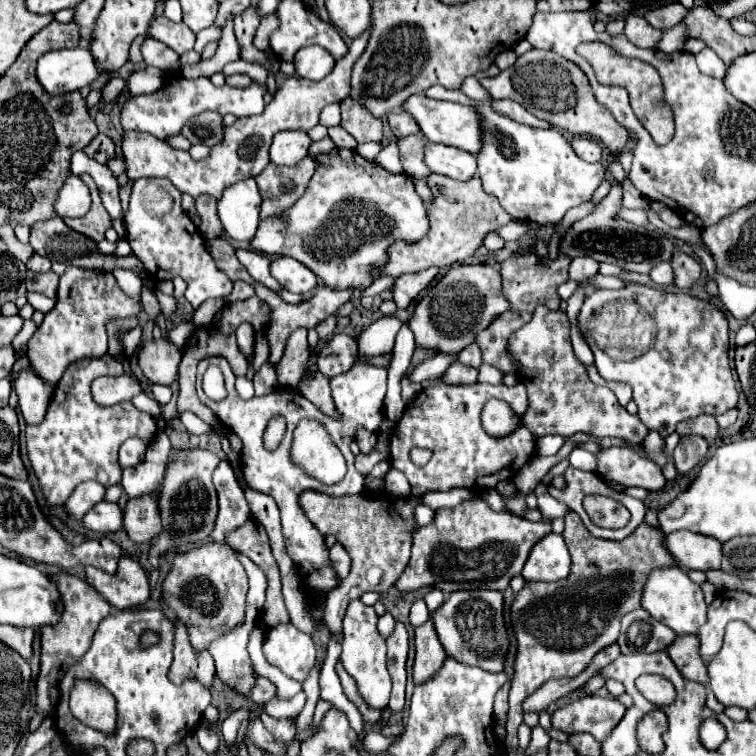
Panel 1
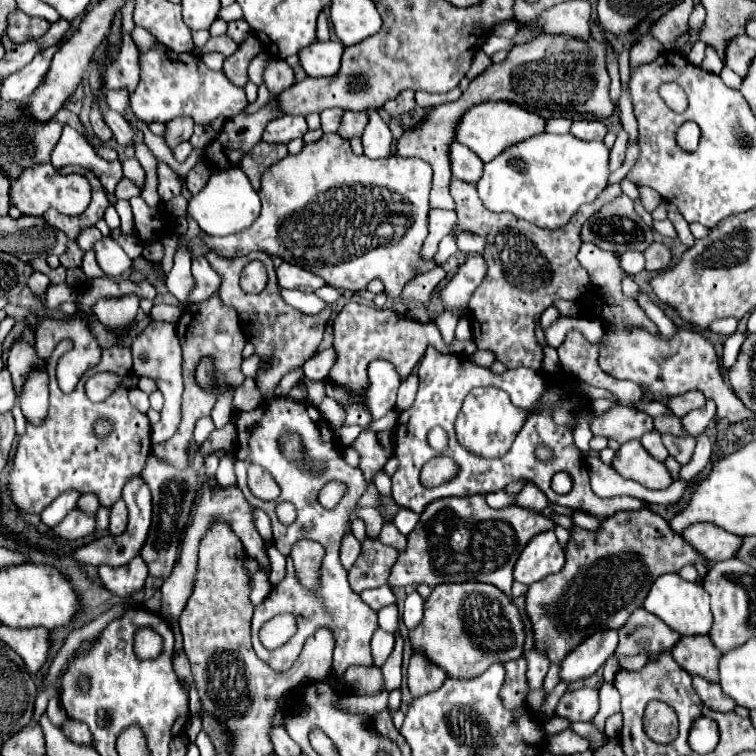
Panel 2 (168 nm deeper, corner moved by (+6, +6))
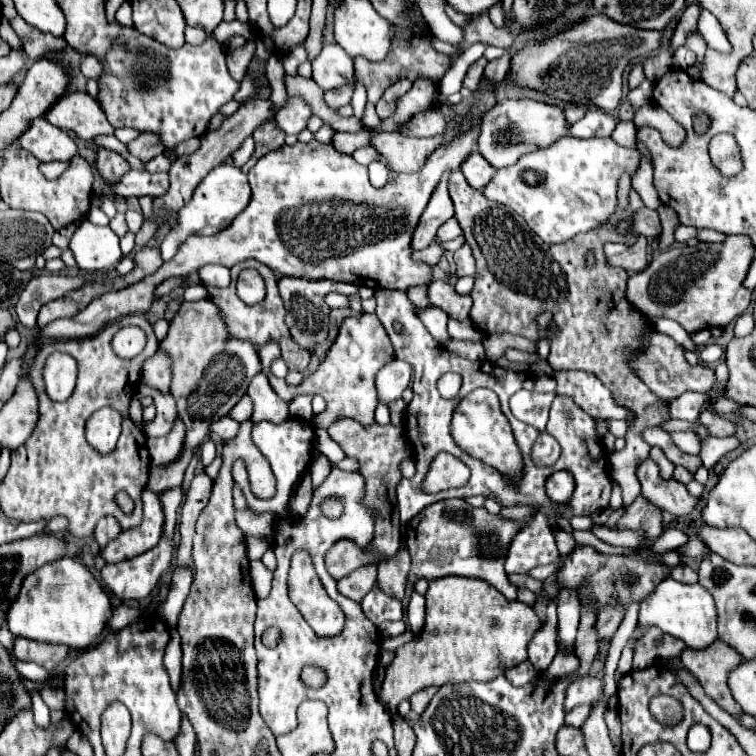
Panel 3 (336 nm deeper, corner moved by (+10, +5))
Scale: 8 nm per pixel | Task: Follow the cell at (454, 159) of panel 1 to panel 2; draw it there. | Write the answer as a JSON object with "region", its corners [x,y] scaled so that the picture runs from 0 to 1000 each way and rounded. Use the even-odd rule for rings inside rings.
{"region":[[[597,188],[594,193],[594,214],[597,228],[602,235],[628,243],[639,230],[639,214],[631,204],[626,204],[618,193],[610,193],[607,188]]]}

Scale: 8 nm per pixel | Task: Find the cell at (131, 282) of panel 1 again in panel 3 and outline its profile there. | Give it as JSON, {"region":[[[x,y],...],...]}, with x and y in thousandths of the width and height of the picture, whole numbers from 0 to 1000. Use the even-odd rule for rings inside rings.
{"region":[[[110,292],[94,311],[91,329],[107,358],[128,361],[149,356],[160,343],[157,313],[147,300],[131,300],[120,292]]]}

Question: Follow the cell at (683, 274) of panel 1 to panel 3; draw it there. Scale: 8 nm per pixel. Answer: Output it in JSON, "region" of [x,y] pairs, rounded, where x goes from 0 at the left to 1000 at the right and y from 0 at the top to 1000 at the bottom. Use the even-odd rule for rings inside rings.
{"region":[[[845,313],[840,324],[829,327],[821,337],[803,340],[806,351],[811,353],[824,353],[829,361],[848,361],[858,345],[856,345],[856,316]]]}

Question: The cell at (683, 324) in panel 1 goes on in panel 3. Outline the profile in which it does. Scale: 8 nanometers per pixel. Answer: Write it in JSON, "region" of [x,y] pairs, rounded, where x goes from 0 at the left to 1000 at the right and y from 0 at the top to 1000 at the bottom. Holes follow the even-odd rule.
{"region":[[[888,573],[888,578],[901,597],[906,597],[911,602],[925,602],[927,583],[922,578],[917,578],[917,573],[914,575],[911,573]]]}

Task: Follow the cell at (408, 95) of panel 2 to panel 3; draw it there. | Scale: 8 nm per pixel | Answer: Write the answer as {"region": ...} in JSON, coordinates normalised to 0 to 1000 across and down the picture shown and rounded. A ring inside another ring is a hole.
{"region":[[[530,104],[530,107],[522,107],[512,120],[509,120],[509,126],[507,126],[507,131],[509,134],[525,134],[530,126],[536,126],[541,118],[544,118],[544,107],[541,104]]]}

